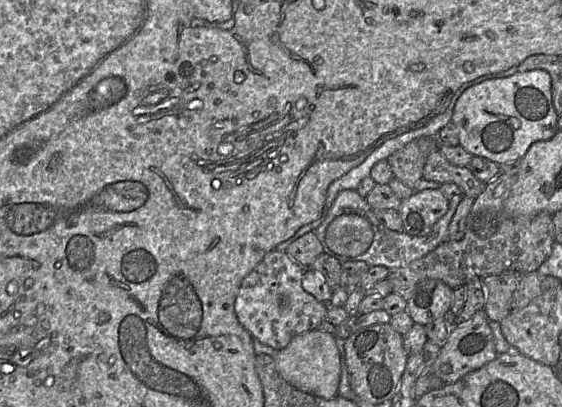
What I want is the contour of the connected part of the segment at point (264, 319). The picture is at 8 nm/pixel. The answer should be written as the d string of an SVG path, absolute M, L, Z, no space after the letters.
M273 250L243 280L234 309L238 321L253 339L280 351L294 336L318 329L326 319L327 305L302 287L304 270L285 251Z

